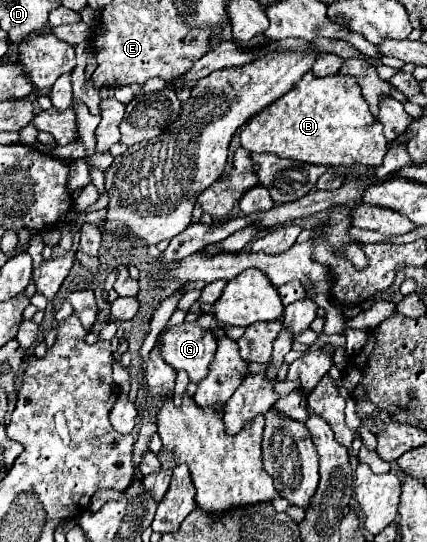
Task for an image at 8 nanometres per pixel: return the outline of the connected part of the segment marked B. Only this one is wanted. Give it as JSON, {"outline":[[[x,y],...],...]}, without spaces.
{"outline":[[[306,72],[302,80],[284,96],[264,108],[240,132],[242,148],[250,152],[270,152],[310,164],[362,164],[378,168],[388,150],[382,124],[370,114],[366,100],[352,76],[318,78]]]}

